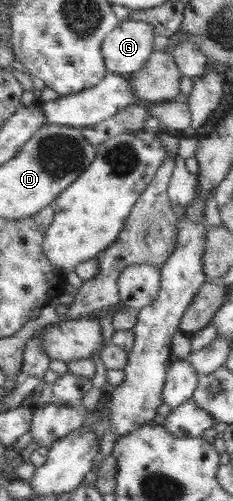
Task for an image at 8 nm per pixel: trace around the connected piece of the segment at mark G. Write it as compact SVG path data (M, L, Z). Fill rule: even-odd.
M123 21L102 46L107 71L131 75L143 70L153 54L155 35L145 21Z

